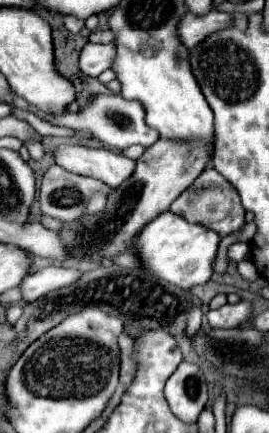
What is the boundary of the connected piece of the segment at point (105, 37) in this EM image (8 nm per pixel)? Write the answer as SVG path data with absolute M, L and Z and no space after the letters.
M99 29L89 36L89 42L92 43L109 43L115 39L115 33L110 29Z

